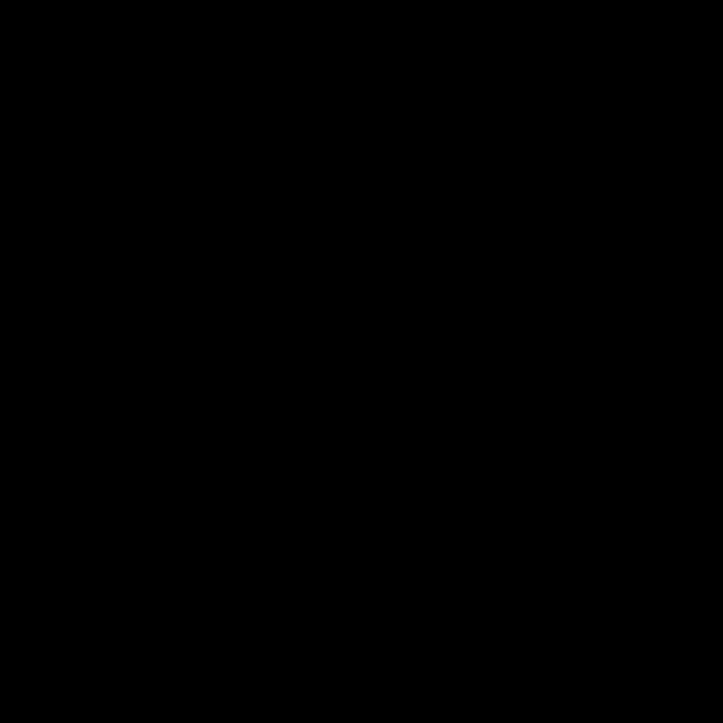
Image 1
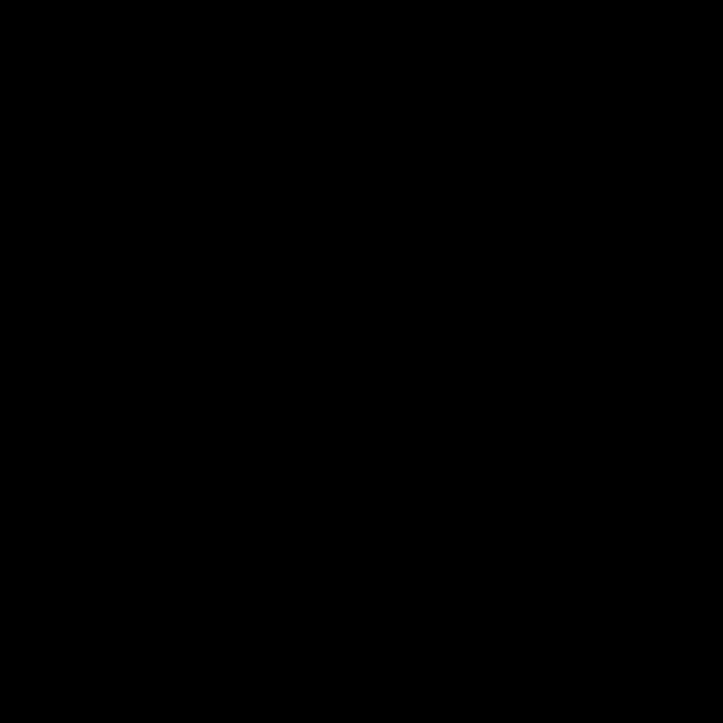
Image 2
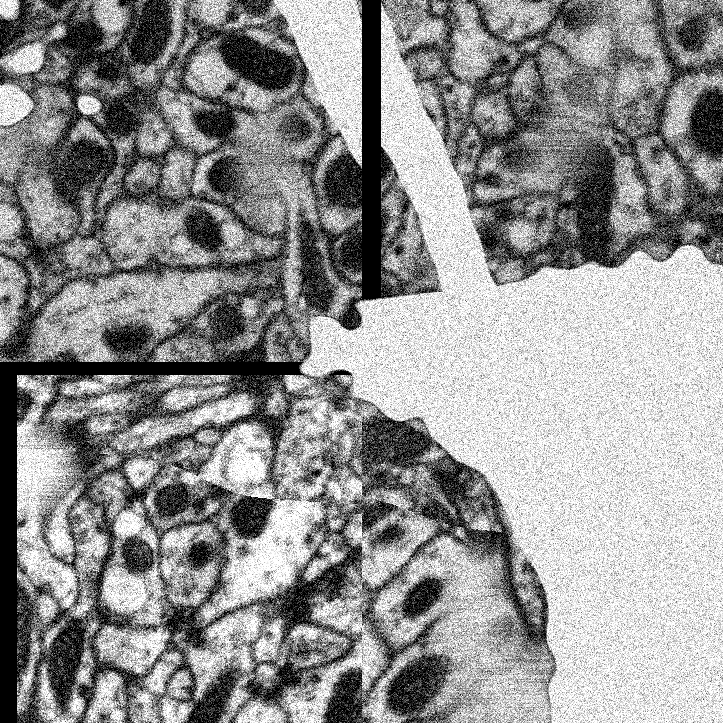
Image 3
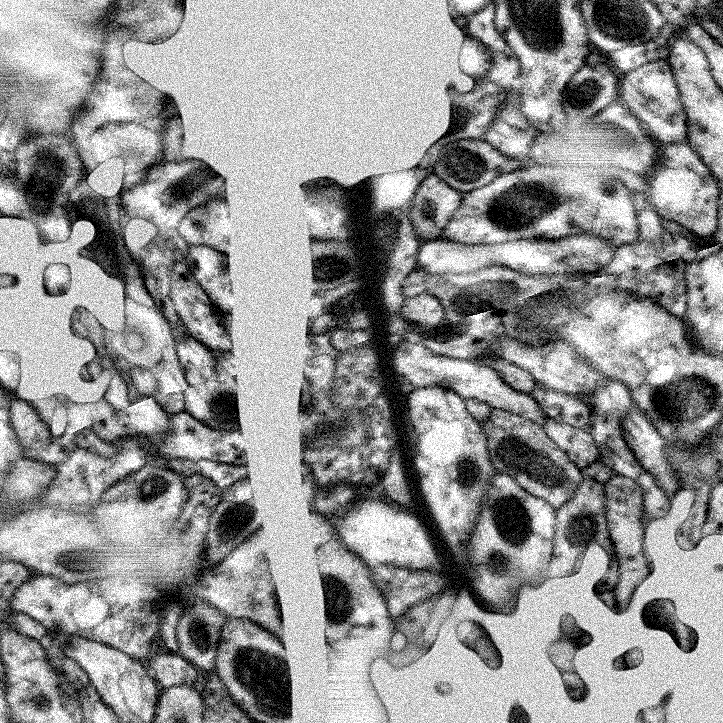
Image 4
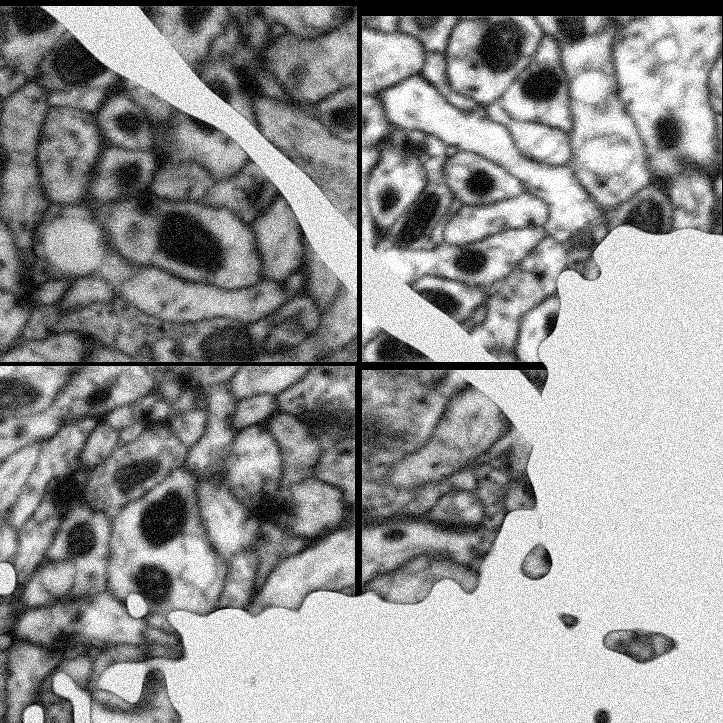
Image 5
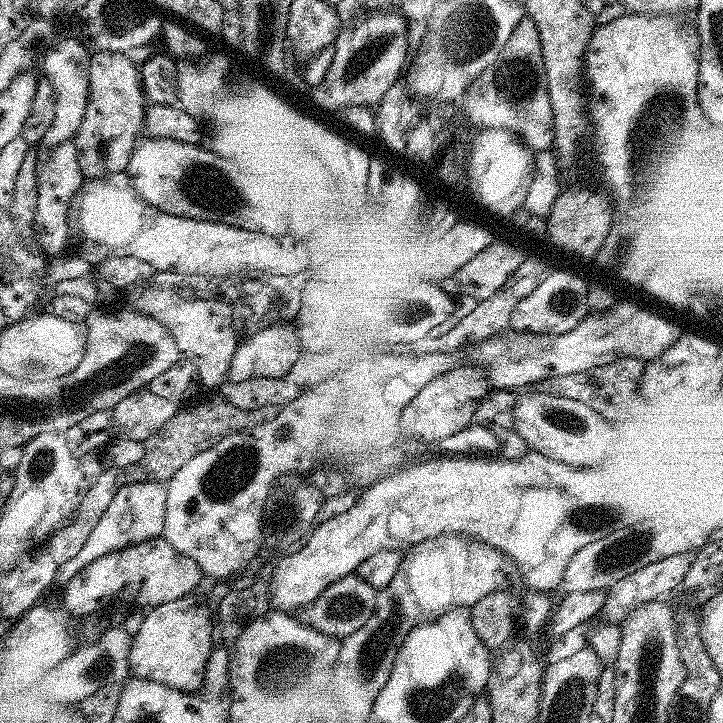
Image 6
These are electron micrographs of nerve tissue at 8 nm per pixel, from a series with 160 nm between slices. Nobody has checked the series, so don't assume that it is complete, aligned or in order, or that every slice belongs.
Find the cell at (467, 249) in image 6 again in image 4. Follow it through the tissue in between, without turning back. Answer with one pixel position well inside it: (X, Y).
(325, 211)

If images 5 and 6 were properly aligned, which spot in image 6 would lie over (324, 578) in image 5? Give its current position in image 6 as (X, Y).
(363, 539)

